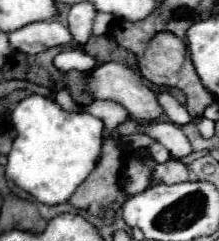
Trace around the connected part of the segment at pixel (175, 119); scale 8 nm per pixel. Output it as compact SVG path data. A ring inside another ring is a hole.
M158 91L158 93L156 93L156 99L158 99L160 107L166 111L166 115L170 117L172 123L184 125L184 123L190 123L190 121L192 121L192 117L190 117L190 113L184 109L184 105L180 105L168 91Z

